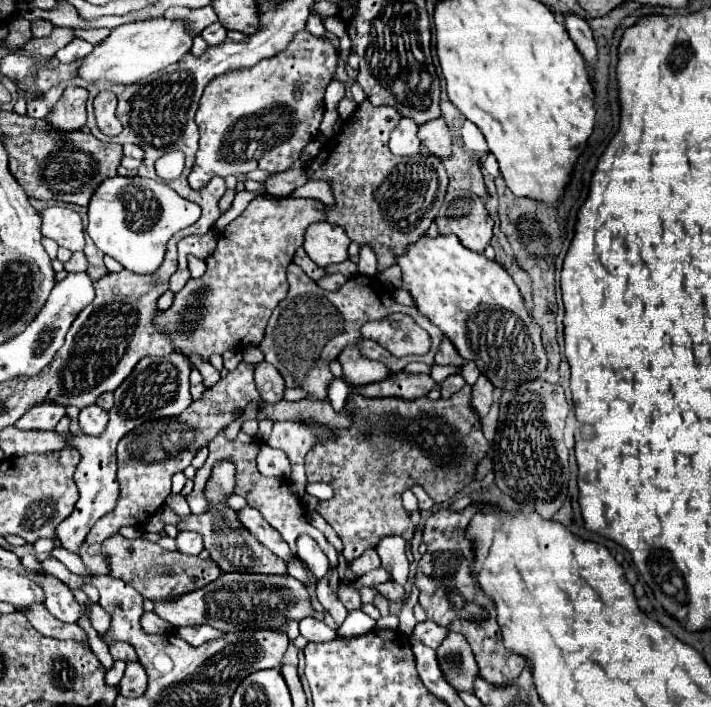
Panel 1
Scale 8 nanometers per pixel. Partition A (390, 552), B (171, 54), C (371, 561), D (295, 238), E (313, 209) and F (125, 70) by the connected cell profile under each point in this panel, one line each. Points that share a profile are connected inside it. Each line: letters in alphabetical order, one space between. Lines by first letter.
A
B F
C
D E

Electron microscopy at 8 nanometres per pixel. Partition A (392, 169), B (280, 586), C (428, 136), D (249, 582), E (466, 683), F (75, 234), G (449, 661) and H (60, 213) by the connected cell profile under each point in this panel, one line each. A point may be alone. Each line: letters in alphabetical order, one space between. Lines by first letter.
A
B D
C
E G
F H

